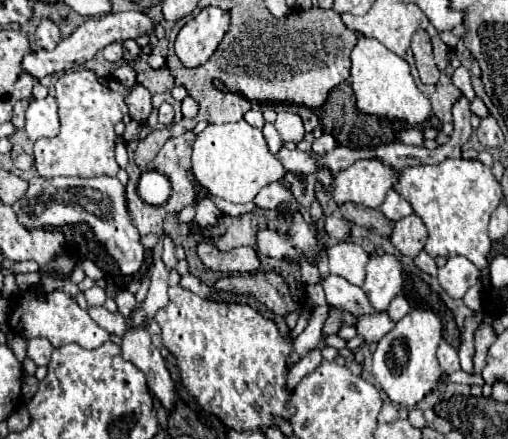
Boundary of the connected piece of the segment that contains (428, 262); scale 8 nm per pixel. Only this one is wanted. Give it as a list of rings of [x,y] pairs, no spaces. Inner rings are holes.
[[[421,250],[419,254],[417,254],[417,258],[415,258],[415,264],[417,264],[417,268],[421,268],[423,272],[427,272],[427,274],[431,274],[431,276],[435,276],[435,272],[437,272],[437,266],[435,266],[435,260],[425,252],[425,250]]]

